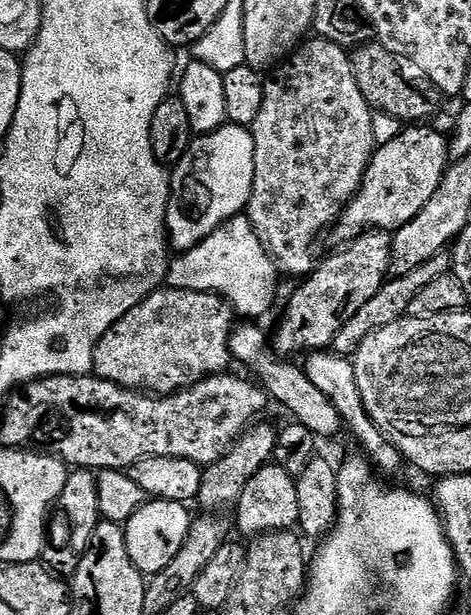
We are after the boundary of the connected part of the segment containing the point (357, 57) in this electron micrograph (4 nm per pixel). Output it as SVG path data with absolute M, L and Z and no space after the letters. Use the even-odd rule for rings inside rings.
M377 43L359 45L350 58L360 95L370 104L375 114L395 117L399 123L426 123L439 112L444 95L427 77L412 74L408 59L398 57ZM438 109L438 110L437 110Z

